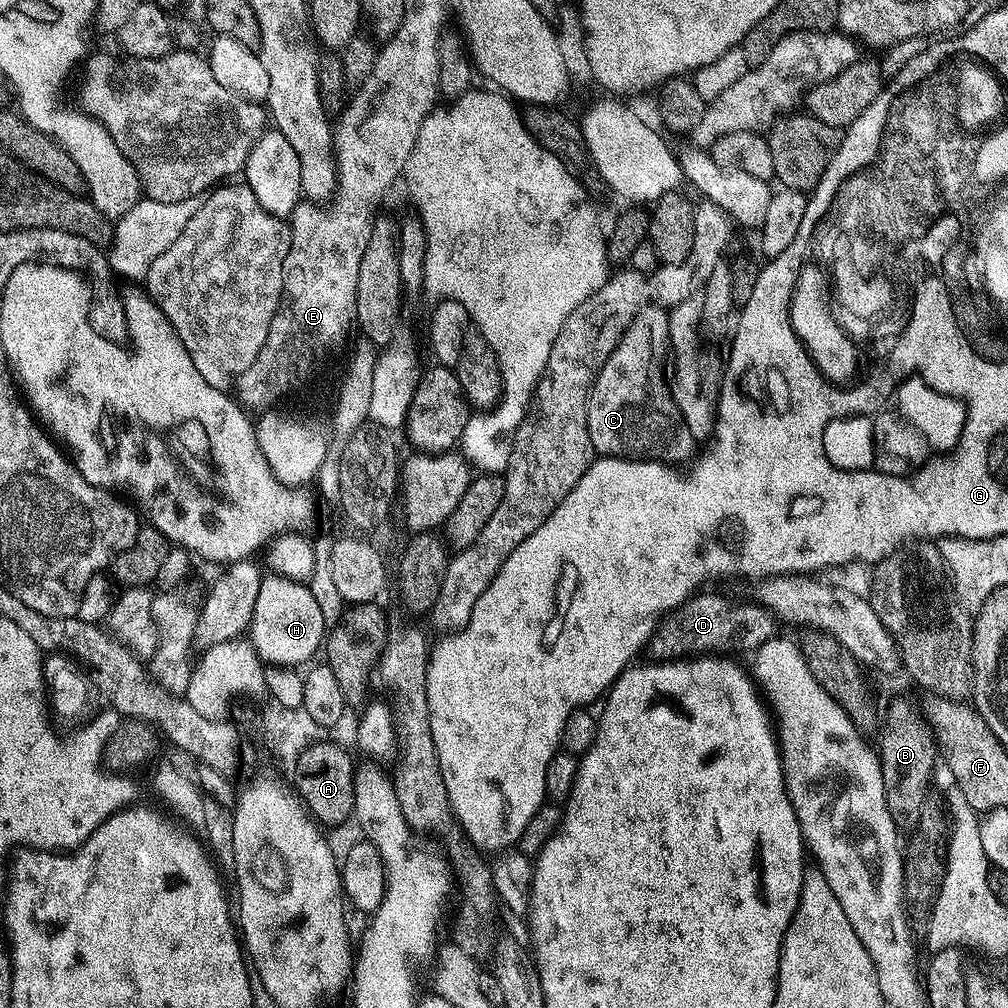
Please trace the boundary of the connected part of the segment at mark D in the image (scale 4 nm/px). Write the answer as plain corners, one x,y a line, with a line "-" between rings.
709,590
701,591
699,594
692,597
688,600
687,603
683,604
681,608
676,609
671,616
667,617
657,627
655,635
652,636
650,641
650,653
652,652
651,659
656,662
663,662
666,660
683,660
685,658
691,658
693,656
698,656
701,654
714,654
719,650
728,650
724,648
733,648
736,652
748,652
748,654
755,653
756,649
762,647
767,640
773,639
777,635
776,624
778,625
778,617
775,613
771,612
768,608
764,607
763,604
757,602
755,599
752,600
731,600
728,596
719,596
716,592
708,592

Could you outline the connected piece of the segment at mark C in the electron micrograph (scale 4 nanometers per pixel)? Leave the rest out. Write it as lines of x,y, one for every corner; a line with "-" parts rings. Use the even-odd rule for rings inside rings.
648,302
637,311
628,324
624,337
618,342
610,358
606,358
606,362
594,378
592,388
588,392
588,409
586,410
586,426
590,430
593,453
600,456
682,462
680,460
686,456
693,455
692,447
697,447
698,441
690,434
682,414
672,401
672,393
666,383
666,372
660,369
663,364
666,364
666,357
670,352
668,312
660,308
663,307
659,303

